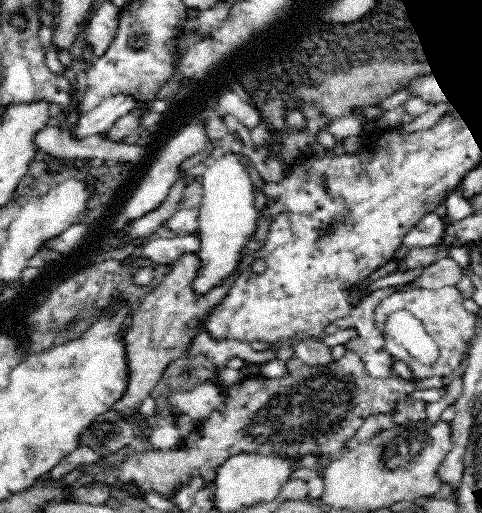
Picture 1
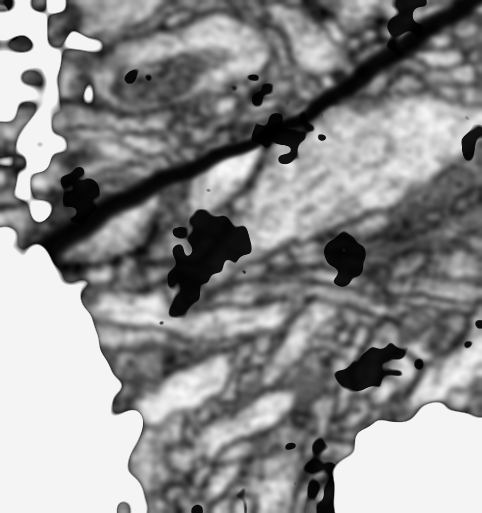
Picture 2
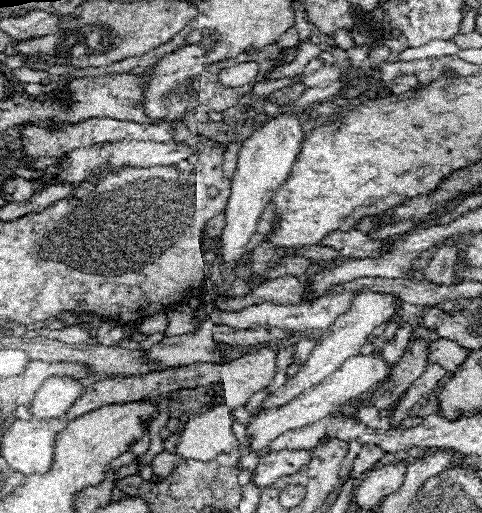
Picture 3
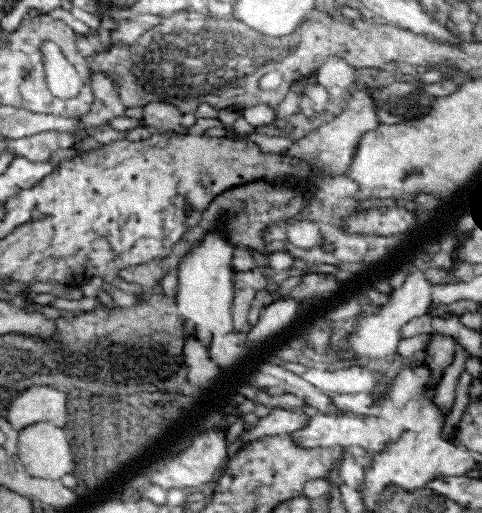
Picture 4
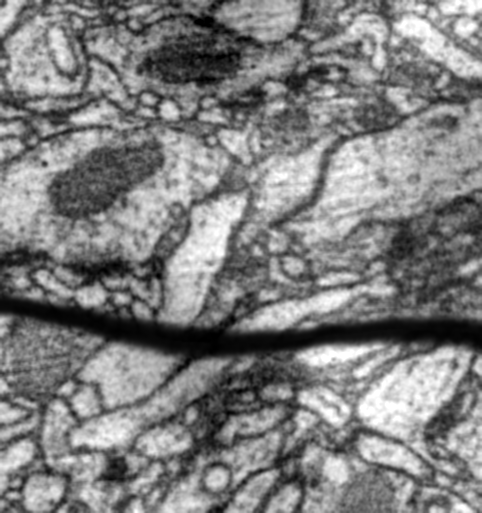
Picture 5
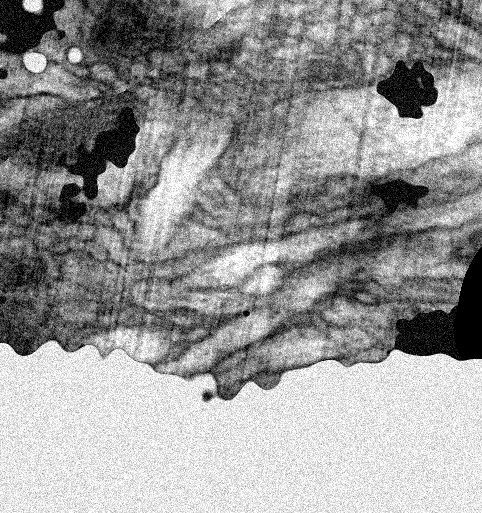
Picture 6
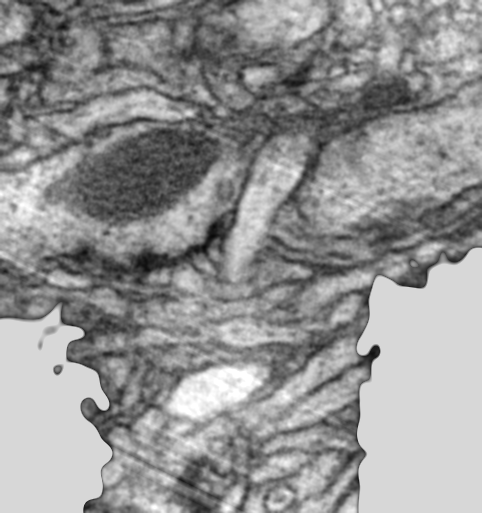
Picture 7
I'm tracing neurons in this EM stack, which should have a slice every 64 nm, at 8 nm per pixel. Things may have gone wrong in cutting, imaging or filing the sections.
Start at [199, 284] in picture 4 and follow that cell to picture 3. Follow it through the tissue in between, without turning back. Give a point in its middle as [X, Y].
[265, 162]

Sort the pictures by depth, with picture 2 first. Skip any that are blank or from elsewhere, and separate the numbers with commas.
2, 3, 7, 6, 5, 1, 4

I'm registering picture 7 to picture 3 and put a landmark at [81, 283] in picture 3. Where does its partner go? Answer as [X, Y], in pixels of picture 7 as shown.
[86, 230]

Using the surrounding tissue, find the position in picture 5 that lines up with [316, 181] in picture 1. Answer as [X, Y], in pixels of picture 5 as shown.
[88, 241]

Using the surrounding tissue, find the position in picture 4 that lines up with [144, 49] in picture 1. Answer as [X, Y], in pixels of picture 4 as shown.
[256, 487]

